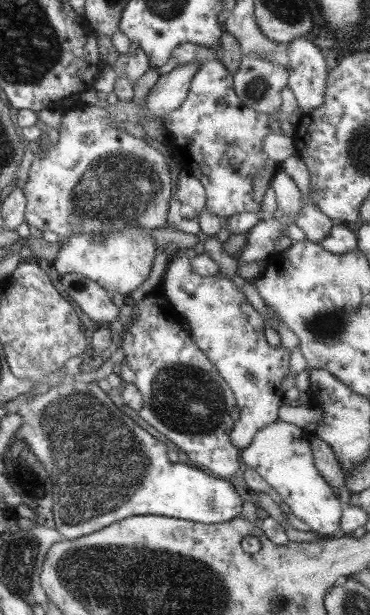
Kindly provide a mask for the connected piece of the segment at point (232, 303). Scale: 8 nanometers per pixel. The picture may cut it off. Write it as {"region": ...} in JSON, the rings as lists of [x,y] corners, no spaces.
{"region":[[[176,249],[167,258],[167,264],[159,289],[165,302],[170,308],[180,315],[180,318],[188,324],[191,340],[201,351],[208,361],[216,368],[220,377],[228,384],[235,399],[235,406],[238,409],[238,419],[233,422],[229,431],[230,443],[236,449],[244,449],[252,439],[254,433],[263,425],[268,425],[274,420],[278,420],[276,411],[282,404],[279,383],[283,375],[288,374],[289,351],[283,347],[270,347],[266,343],[263,329],[265,325],[261,315],[245,300],[245,295],[234,285],[234,280],[228,280],[221,275],[201,276],[191,270],[191,259],[187,256],[186,249]]]}

